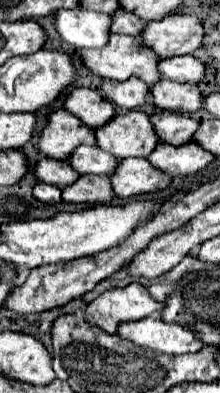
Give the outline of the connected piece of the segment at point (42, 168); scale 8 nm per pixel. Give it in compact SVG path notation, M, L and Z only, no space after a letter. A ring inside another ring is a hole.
M41 158L35 166L35 174L41 182L53 184L53 186L59 186L59 188L65 188L67 184L73 184L81 176L69 164L61 162L61 160L53 160L53 158Z

